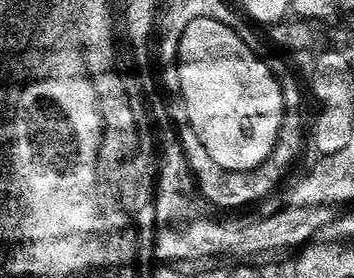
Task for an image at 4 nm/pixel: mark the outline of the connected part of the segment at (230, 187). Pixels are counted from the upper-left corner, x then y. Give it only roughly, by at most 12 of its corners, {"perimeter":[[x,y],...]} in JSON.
{"perimeter":[[283,58],[270,71],[285,114],[254,169],[224,169],[188,123],[175,129],[196,192],[217,209],[256,206],[298,164],[302,82]]}

